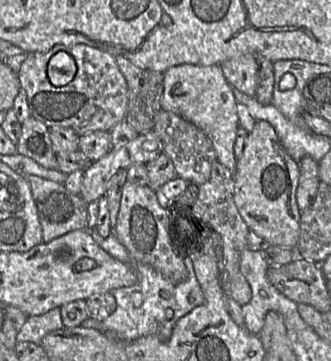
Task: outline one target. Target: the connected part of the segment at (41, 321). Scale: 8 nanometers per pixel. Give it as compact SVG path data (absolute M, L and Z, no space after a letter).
M56 307L41 315L28 316L24 325L17 332L17 341L40 344L44 336L64 326L60 307Z

